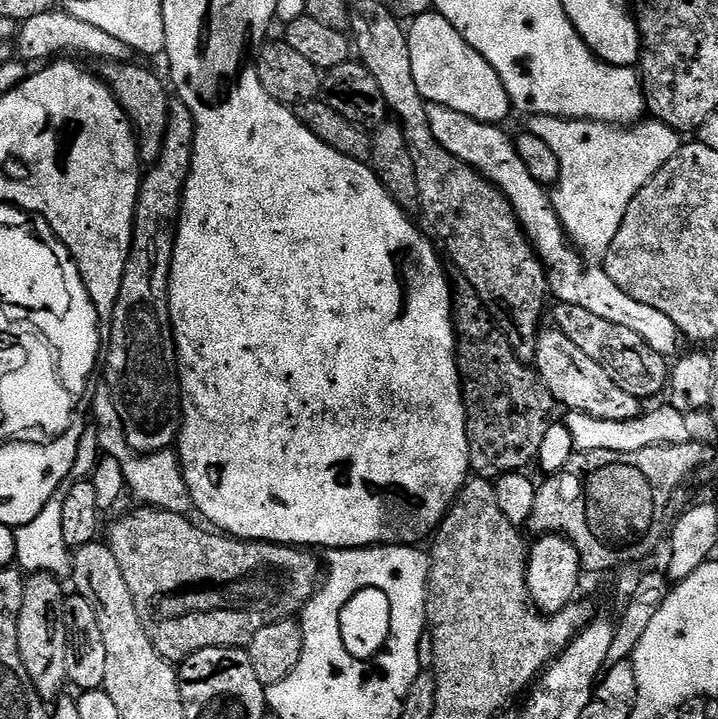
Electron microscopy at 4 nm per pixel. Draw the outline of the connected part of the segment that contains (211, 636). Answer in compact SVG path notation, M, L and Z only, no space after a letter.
M136 506L133 512L125 514L121 520L112 524L108 532L106 543L108 548L118 558L118 566L122 569L122 578L126 578L126 586L130 586L130 594L134 594L134 606L138 606L138 618L150 638L154 642L154 650L163 660L169 662L183 662L190 654L207 648L244 648L252 641L254 634L262 630L262 626L270 626L279 620L293 619L297 614L304 611L304 607L310 603L318 585L322 580L322 564L311 556L311 551L300 546L289 546L286 544L265 544L263 540L238 540L234 536L221 534L216 530L209 530L207 527L199 528L183 512L171 512L151 506Z

